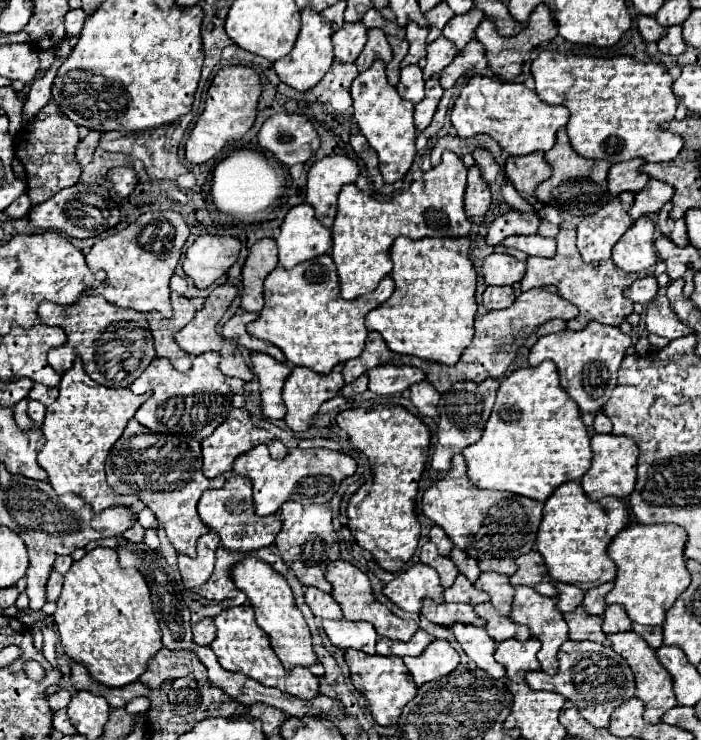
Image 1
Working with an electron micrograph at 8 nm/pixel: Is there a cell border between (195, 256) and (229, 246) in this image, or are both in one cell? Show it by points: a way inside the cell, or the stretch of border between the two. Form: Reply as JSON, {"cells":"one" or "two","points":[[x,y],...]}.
{"cells":"one","points":[[212,254]]}

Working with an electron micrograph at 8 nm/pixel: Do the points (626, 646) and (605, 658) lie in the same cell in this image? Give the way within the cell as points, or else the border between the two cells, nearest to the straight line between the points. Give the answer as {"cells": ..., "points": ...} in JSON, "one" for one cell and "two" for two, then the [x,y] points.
{"cells":"two","points":[[607,644],[610,644],[611,648],[617,654],[620,654],[631,667],[635,679],[635,697]]}

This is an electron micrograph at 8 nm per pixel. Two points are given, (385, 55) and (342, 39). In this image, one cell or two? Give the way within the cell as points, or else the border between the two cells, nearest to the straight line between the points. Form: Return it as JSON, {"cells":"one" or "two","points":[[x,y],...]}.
{"cells":"two","points":[[355,63],[355,60],[357,60],[359,54],[361,54],[363,48],[365,47],[365,44],[367,43],[368,29]]}

